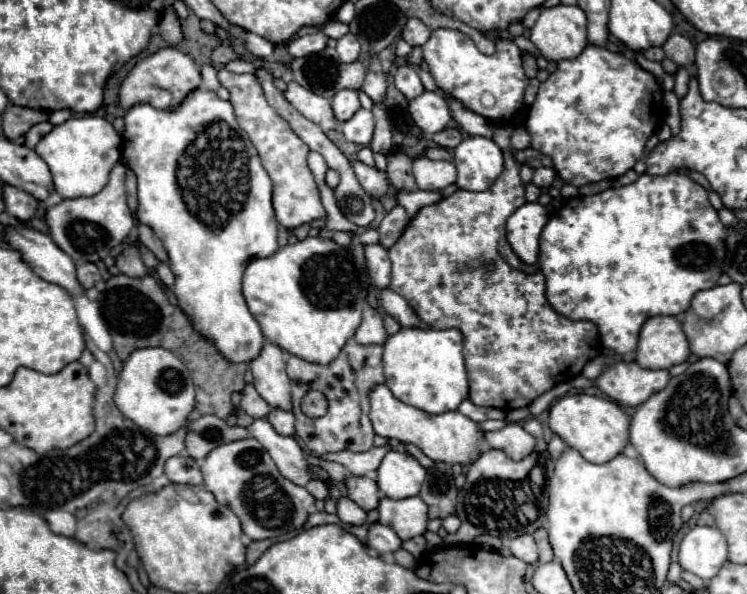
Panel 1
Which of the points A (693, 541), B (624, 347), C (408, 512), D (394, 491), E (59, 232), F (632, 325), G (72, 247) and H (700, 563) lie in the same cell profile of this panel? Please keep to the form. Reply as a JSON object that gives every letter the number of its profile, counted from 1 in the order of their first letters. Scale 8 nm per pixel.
{"A":1,"B":2,"C":3,"D":4,"E":5,"F":2,"G":5,"H":1}

